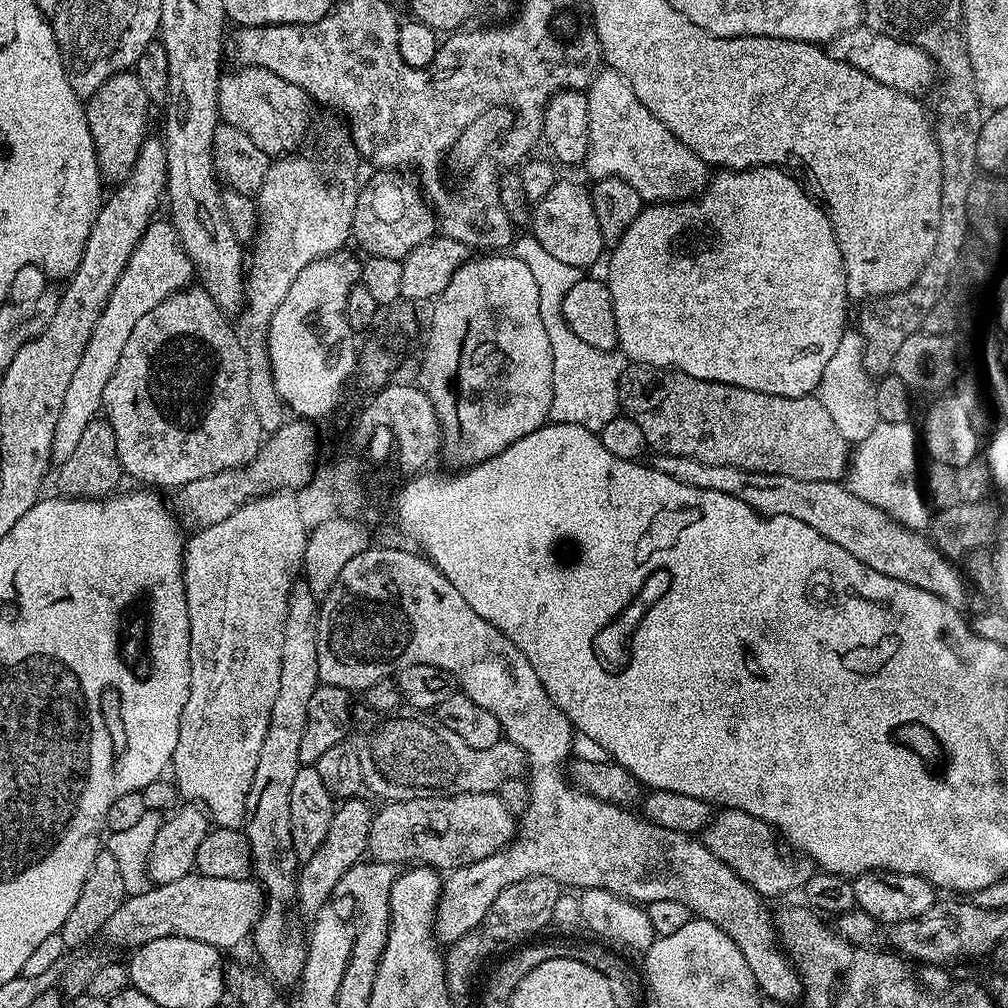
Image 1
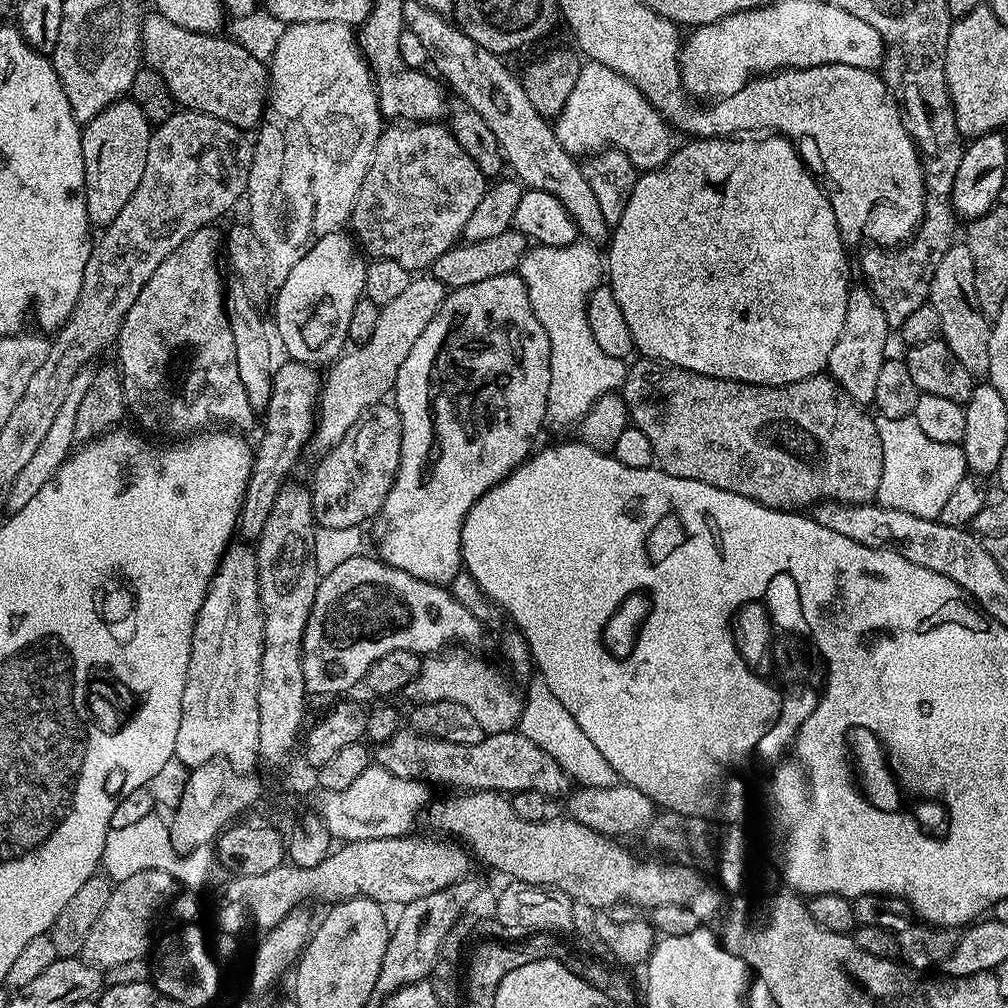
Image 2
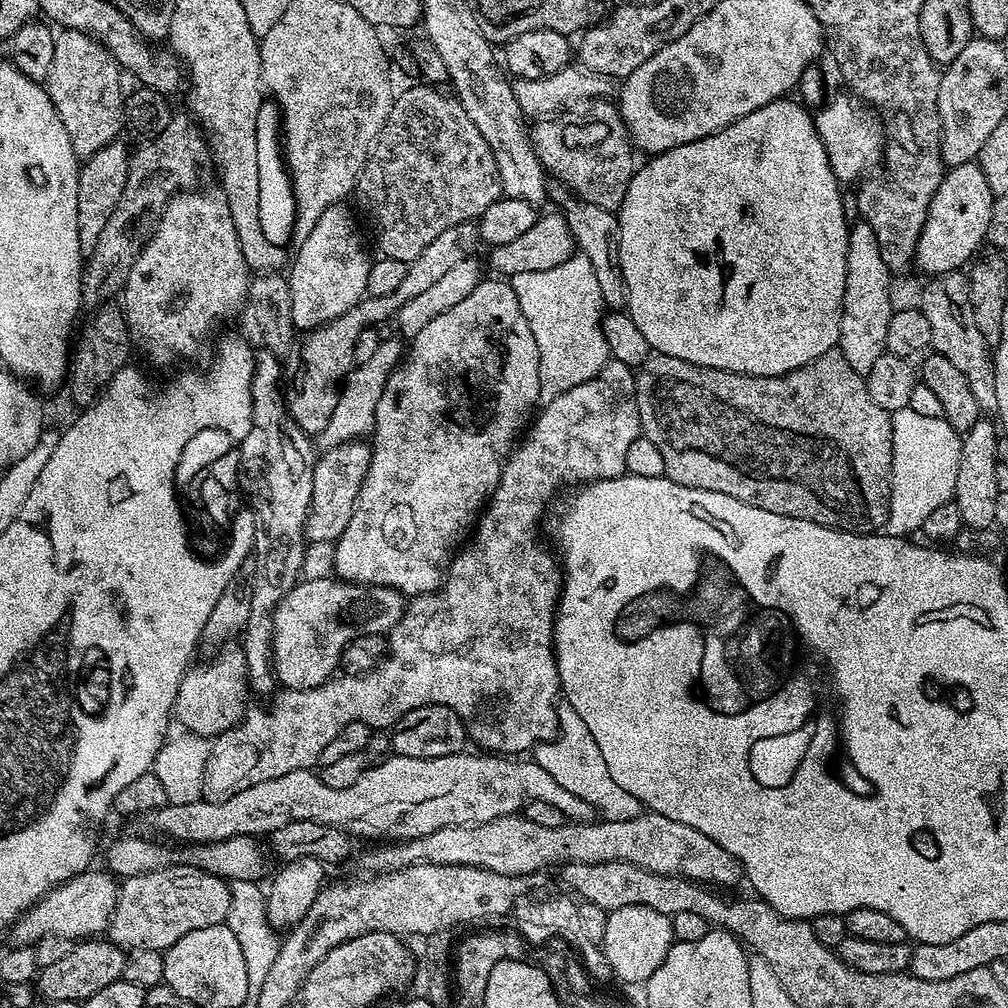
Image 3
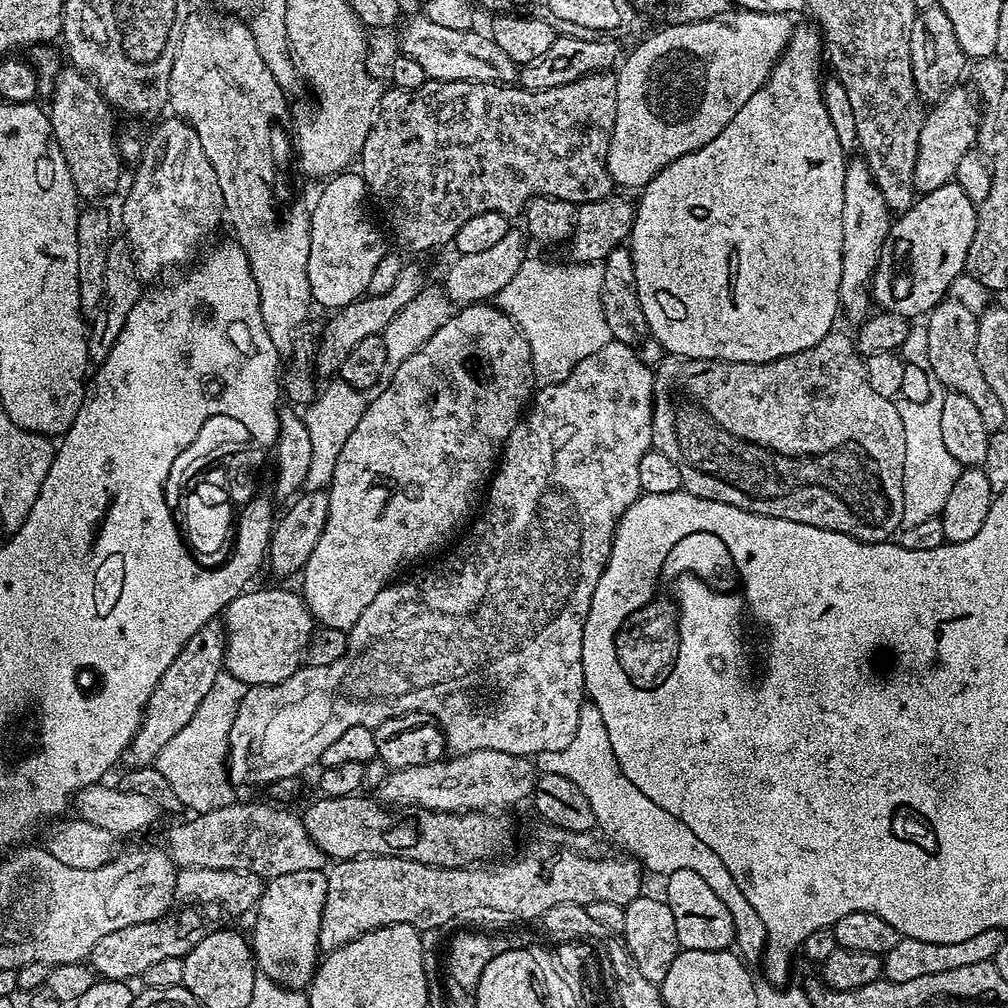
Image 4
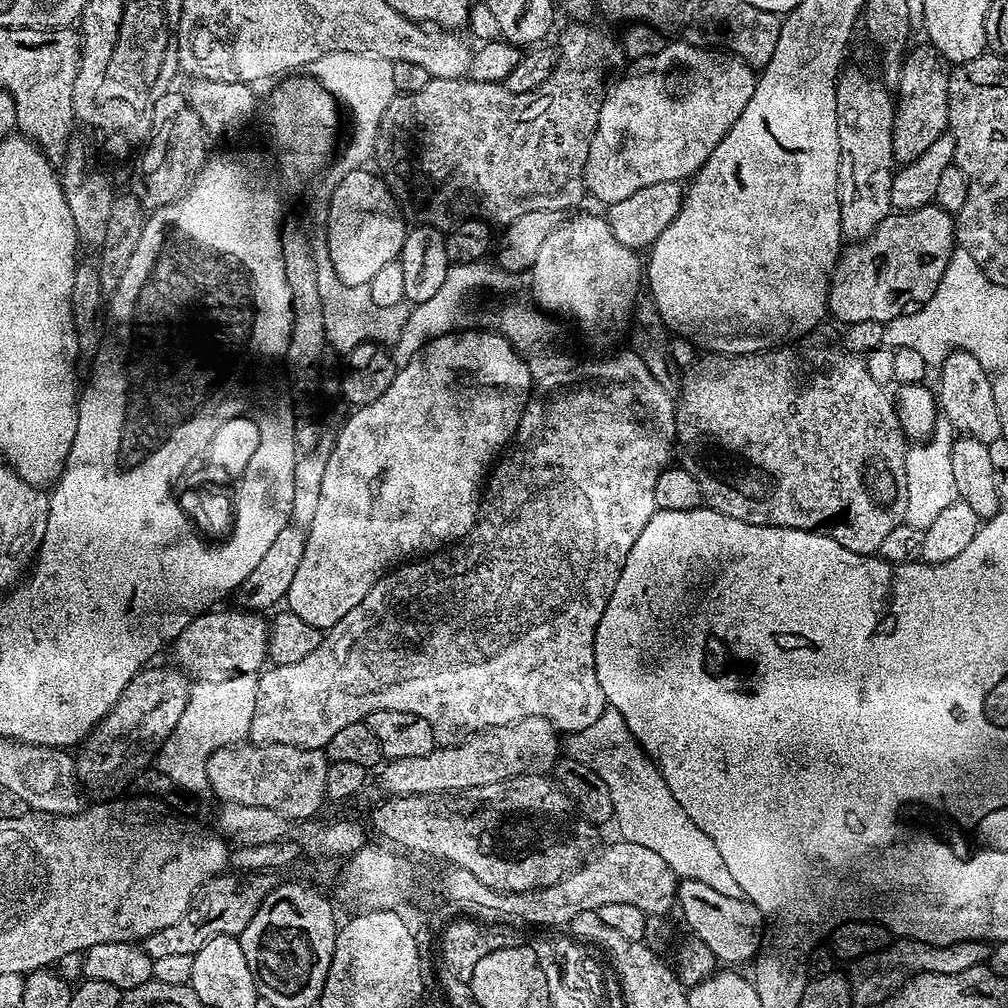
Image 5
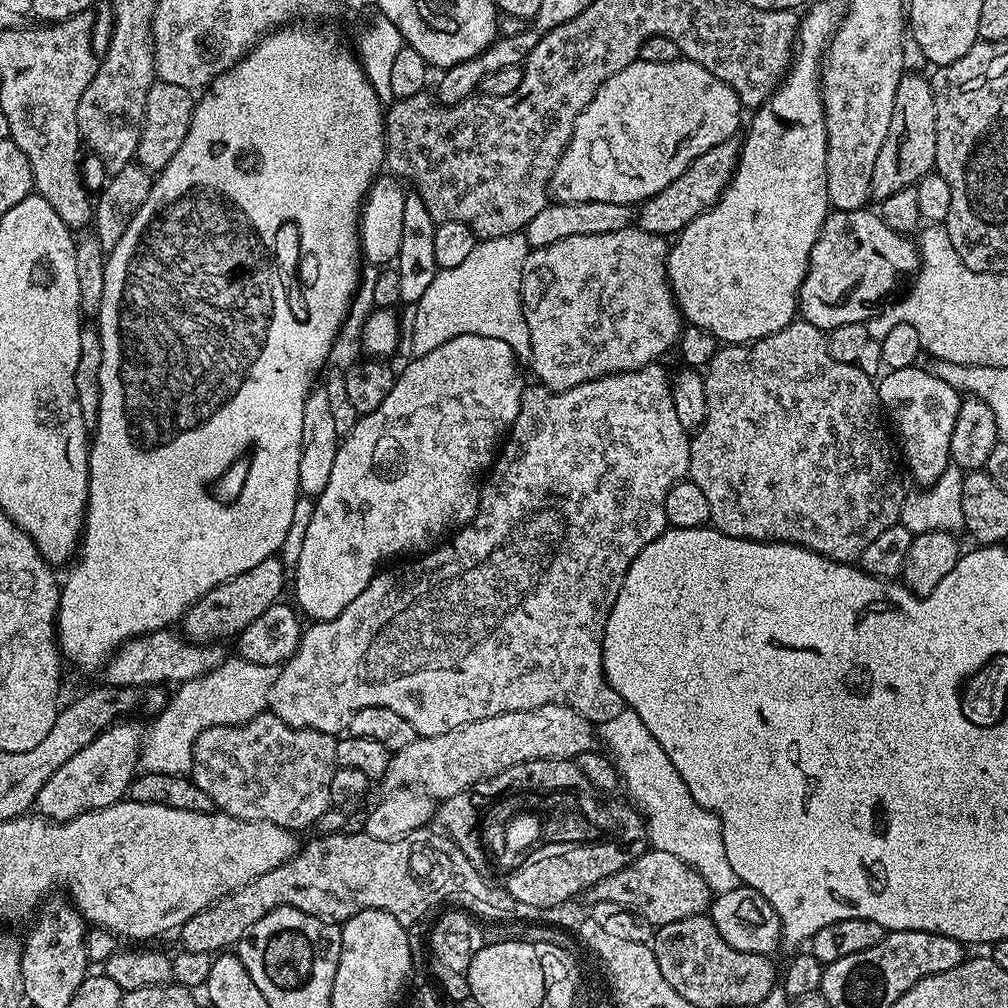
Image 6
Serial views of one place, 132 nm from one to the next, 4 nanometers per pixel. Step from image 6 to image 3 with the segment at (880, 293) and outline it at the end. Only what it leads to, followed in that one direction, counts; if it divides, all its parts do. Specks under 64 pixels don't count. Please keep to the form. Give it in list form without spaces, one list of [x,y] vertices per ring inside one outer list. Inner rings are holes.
[[[979,163],[948,168],[938,186],[938,194],[934,194],[934,202],[930,202],[926,222],[920,231],[915,267],[920,267],[928,278],[961,271],[965,267],[963,264],[967,265],[981,251],[980,243],[983,245],[988,239],[993,203],[990,185],[986,183],[986,174],[982,174]]]

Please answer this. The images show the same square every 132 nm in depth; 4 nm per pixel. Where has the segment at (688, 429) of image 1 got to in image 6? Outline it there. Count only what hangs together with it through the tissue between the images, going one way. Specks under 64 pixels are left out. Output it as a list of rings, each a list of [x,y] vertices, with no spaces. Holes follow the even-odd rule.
[[[797,318],[766,338],[745,345],[724,346],[712,355],[712,361],[706,365],[704,376],[708,413],[703,424],[695,429],[688,446],[688,476],[700,487],[702,494],[706,494],[706,502],[710,502],[711,523],[719,532],[731,536],[746,536],[749,540],[768,540],[771,532],[796,532],[795,543],[802,544],[814,552],[821,552],[831,560],[856,562],[866,550],[866,546],[870,546],[870,542],[874,542],[874,538],[882,534],[882,530],[898,523],[906,488],[900,485],[900,480],[896,477],[892,448],[888,445],[887,434],[884,433],[885,421],[882,419],[877,381],[867,376],[861,368],[857,368],[855,363],[844,358],[835,360],[831,351],[833,352],[833,349],[829,345],[825,329]]]

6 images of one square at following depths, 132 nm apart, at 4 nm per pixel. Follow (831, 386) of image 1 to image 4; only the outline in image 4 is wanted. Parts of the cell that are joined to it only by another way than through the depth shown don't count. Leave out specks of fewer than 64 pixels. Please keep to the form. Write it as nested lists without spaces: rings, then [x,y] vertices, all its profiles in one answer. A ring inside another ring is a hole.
[[[862,158],[845,163],[846,178],[842,186],[842,282],[840,283],[840,312],[848,320],[863,322],[874,308],[872,276],[882,254],[888,232],[892,228],[893,213],[882,198],[882,190],[870,174],[870,166]]]

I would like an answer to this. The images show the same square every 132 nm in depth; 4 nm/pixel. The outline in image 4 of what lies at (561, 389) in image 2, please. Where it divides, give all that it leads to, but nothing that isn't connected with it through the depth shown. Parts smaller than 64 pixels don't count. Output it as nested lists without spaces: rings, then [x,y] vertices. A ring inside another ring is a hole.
[[[525,258],[522,266],[518,266],[518,274],[502,286],[502,290],[494,298],[496,307],[503,310],[518,326],[518,330],[526,338],[532,355],[532,365],[537,385],[557,384],[562,378],[570,378],[574,366],[582,362],[582,358],[590,358],[597,350],[602,350],[613,340],[610,326],[606,326],[606,318],[602,315],[602,270],[603,263],[590,264],[543,264],[540,260]]]

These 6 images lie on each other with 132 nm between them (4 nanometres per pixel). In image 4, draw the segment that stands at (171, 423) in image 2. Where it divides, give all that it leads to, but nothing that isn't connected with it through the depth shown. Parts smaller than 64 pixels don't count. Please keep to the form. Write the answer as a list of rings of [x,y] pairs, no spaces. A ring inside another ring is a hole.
[[[183,118],[171,119],[162,121],[153,130],[152,136],[150,132],[145,139],[144,153],[134,168],[136,177],[124,200],[123,235],[128,247],[132,249],[136,275],[144,282],[152,282],[148,280],[154,279],[163,268],[176,268],[184,263],[187,265],[205,247],[204,239],[222,224],[224,216],[222,189],[218,186],[218,177],[214,175],[214,166],[210,166],[210,158],[206,158],[202,150],[202,142],[198,142],[198,134],[194,134],[194,130]]]

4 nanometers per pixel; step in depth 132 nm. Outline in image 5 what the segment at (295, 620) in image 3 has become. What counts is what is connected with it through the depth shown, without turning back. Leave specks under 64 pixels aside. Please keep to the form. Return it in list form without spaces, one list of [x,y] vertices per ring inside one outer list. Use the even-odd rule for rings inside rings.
[[[239,607],[223,608],[209,610],[194,618],[174,641],[175,663],[193,681],[226,682],[226,678],[256,674],[265,667],[264,659],[269,659],[269,621],[264,621],[265,617],[258,612],[241,610]]]

